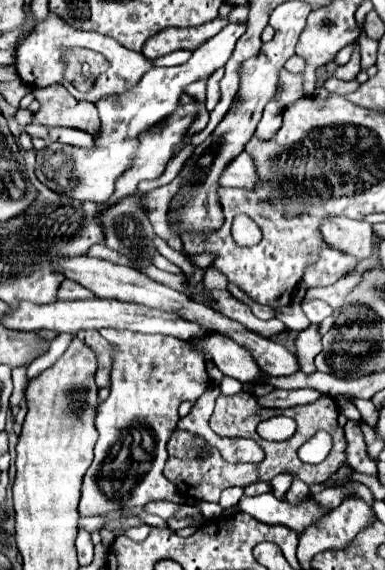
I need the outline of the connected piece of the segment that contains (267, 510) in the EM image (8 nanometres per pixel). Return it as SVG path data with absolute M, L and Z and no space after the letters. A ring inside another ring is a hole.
M264 493L258 497L242 497L242 501L238 505L240 505L240 511L250 513L260 523L286 525L286 527L294 529L298 535L310 523L324 517L322 507L314 507L314 503L310 503L310 499L306 499L298 505L290 505L284 499L276 499L272 493Z

